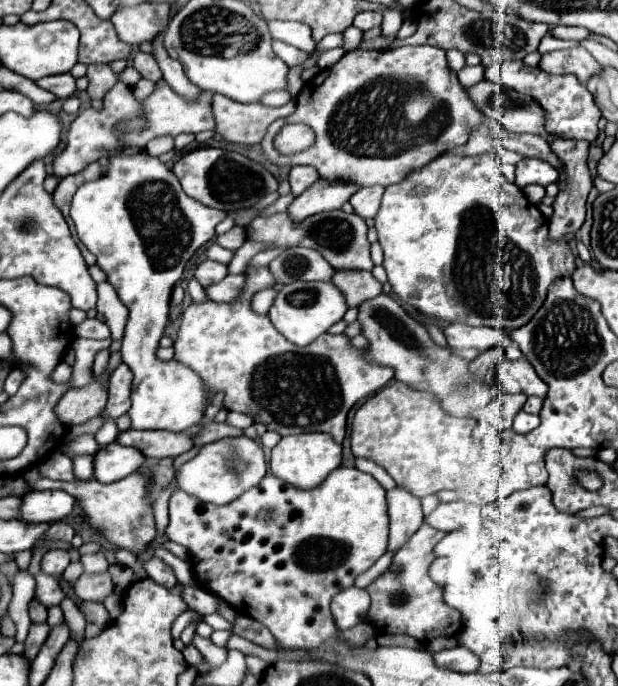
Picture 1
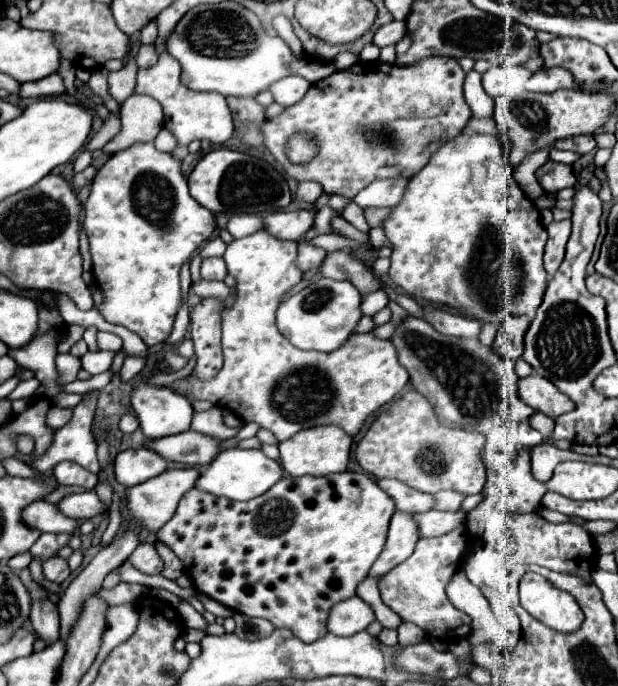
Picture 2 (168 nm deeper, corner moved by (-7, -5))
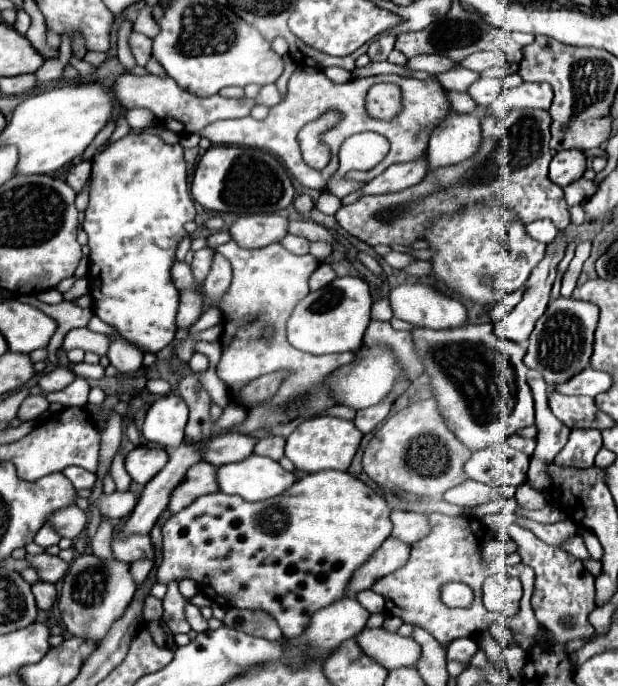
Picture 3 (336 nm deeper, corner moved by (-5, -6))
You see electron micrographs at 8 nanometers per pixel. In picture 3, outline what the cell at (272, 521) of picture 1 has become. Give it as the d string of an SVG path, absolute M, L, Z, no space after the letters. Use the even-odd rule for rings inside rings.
M316 471L304 475L282 495L256 503L222 491L208 493L168 517L162 525L164 561L156 577L160 583L194 579L200 591L212 597L220 607L262 609L278 621L286 639L300 637L318 609L346 597L344 593L358 565L366 563L390 535L390 513L382 495L346 471Z

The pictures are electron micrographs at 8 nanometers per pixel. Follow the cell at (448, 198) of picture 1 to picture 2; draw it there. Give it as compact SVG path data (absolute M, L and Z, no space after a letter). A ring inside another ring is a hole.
M460 132L456 138L452 138L448 144L440 146L434 154L432 160L416 174L410 178L406 194L402 198L402 202L394 208L394 212L390 214L390 218L384 222L384 232L390 238L392 246L394 246L394 254L392 254L392 266L390 266L390 280L394 284L398 284L406 294L414 296L414 298L424 298L430 302L438 302L438 304L446 304L450 308L456 308L460 314L464 316L474 316L482 322L504 322L504 318L514 312L514 314L526 314L532 316L536 312L536 308L542 302L544 296L544 288L548 282L546 270L542 266L542 254L544 254L544 246L546 246L546 228L540 222L540 212L536 208L536 204L532 200L528 200L528 196L522 192L522 188L514 182L512 178L512 168L506 162L506 154L502 148L502 142L496 136L490 134L476 134L476 132Z

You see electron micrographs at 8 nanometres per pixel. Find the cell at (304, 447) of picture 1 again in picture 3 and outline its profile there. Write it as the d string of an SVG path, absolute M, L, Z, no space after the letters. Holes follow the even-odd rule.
M312 417L302 421L286 439L286 457L294 463L298 471L304 473L314 473L322 469L338 469L346 471L352 463L352 457L356 455L356 449L360 445L362 433L354 427L352 421L340 419L340 417Z

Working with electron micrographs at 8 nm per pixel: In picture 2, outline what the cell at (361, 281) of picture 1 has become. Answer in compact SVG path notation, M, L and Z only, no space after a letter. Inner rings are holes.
M346 250L326 252L324 266L320 266L320 272L326 278L332 278L332 280L348 280L348 282L356 284L356 288L364 296L380 288L380 284L372 276L370 268L364 266L358 258L350 256L350 252L346 252Z

